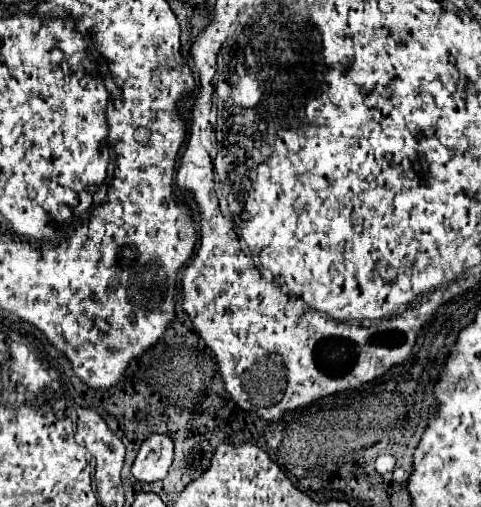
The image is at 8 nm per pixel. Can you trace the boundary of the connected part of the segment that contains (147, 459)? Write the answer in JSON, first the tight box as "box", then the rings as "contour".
{"box":[131,434,173,483],"contour":[[[167,434],[149,435],[131,467],[131,473],[137,481],[153,483],[167,477],[167,471],[173,461],[173,439]]]}

